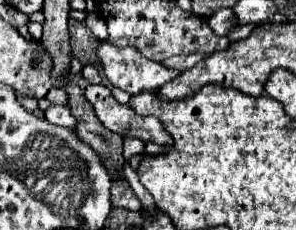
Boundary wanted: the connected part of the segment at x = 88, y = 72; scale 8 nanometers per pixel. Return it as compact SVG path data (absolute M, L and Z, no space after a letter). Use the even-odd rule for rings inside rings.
M98 63L86 65L86 67L82 69L82 77L84 77L86 81L90 81L90 83L100 83L102 77L100 77L100 67L98 67Z

